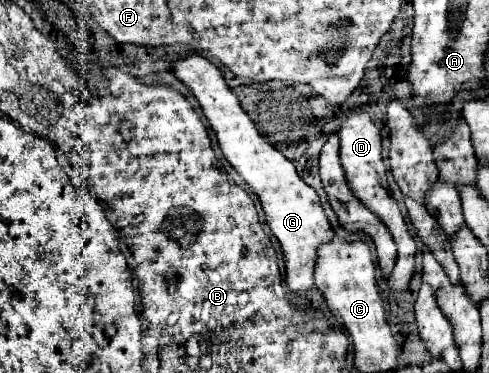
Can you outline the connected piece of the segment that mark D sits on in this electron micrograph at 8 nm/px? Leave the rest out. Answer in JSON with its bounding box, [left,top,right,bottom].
[338,110,416,292]

